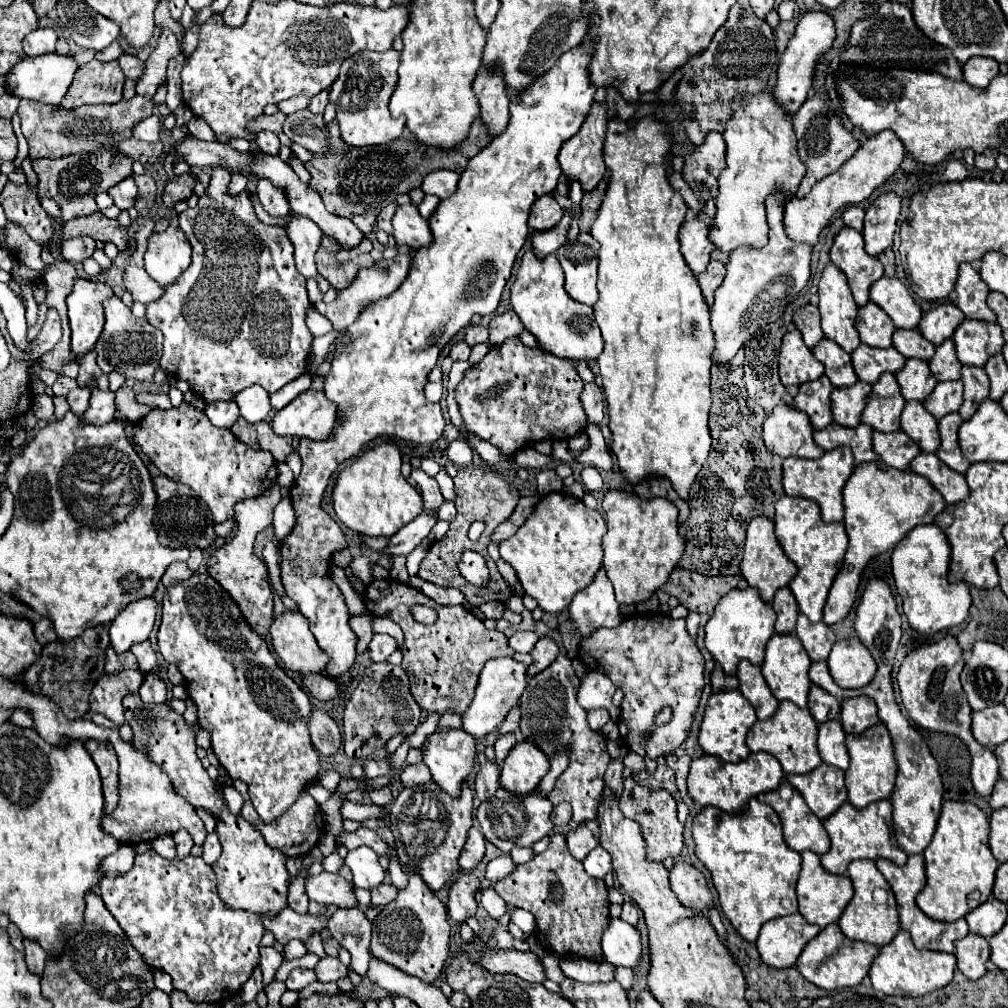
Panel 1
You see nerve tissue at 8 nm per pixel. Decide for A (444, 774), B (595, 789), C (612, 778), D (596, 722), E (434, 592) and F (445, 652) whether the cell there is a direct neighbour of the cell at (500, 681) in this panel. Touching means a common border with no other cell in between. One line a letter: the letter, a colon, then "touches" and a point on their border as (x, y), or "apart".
A: touches (468, 733)
B: touches (523, 691)
C: apart
D: apart
E: apart
F: touches (478, 678)

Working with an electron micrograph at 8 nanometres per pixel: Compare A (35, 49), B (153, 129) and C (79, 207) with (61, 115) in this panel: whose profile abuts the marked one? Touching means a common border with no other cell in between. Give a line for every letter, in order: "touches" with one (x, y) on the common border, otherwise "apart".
A: apart
B: touches (139, 122)
C: touches (75, 153)

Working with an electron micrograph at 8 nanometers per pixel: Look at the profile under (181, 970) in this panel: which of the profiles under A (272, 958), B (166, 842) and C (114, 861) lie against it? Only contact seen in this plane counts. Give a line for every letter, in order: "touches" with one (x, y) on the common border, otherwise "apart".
A: touches (259, 957)
B: touches (162, 856)
C: touches (124, 872)

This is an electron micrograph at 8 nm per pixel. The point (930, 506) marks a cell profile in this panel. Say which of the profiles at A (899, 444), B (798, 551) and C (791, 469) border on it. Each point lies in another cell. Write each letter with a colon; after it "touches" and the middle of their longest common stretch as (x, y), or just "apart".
A: touches (892, 466)
B: touches (839, 569)
C: touches (842, 493)

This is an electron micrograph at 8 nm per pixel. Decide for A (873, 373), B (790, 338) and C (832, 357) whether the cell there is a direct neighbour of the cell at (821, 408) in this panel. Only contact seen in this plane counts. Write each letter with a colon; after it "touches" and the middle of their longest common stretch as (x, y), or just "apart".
A: apart
B: touches (811, 380)
C: touches (829, 380)

